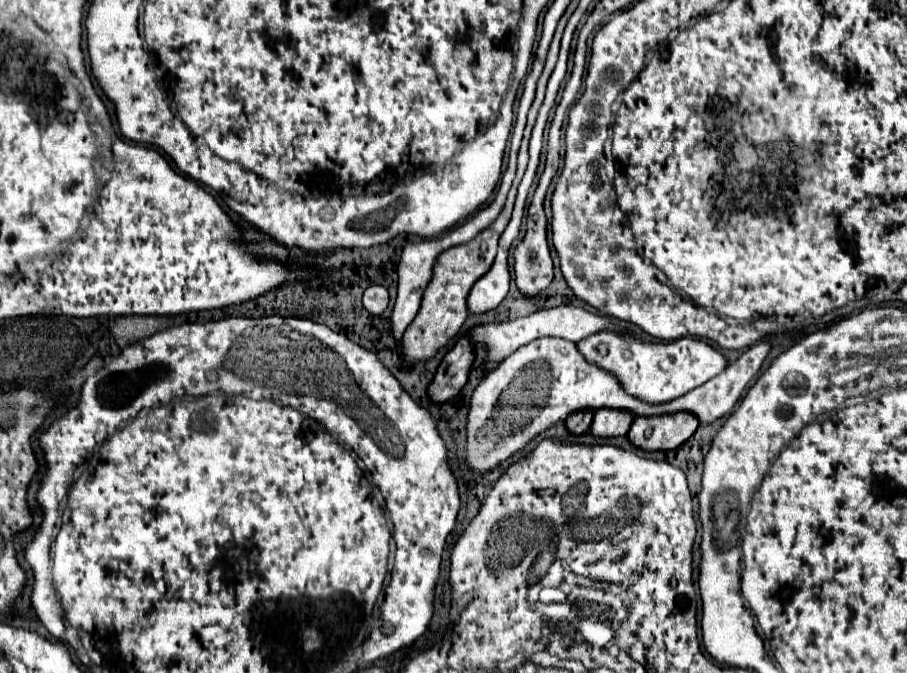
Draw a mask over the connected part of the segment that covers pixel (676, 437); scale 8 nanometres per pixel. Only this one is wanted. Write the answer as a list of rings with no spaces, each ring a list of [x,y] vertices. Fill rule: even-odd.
[[[689,413],[663,417],[637,417],[627,433],[629,441],[643,451],[671,451],[683,445],[699,427]]]

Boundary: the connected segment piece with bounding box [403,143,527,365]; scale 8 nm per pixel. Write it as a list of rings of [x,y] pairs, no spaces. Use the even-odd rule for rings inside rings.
[[[521,143],[519,163],[517,163],[517,177],[519,179],[513,181],[507,203],[505,203],[503,211],[499,213],[499,217],[487,229],[477,233],[471,241],[467,241],[463,245],[457,245],[457,247],[451,247],[437,257],[435,267],[433,267],[433,277],[431,277],[431,281],[429,281],[425,293],[423,293],[421,309],[419,309],[417,317],[413,319],[413,323],[407,327],[407,331],[403,335],[403,355],[405,355],[409,365],[417,365],[417,363],[425,363],[427,359],[433,359],[461,331],[461,325],[467,319],[467,295],[469,295],[473,283],[479,277],[483,277],[495,261],[497,241],[499,241],[503,229],[507,227],[507,223],[511,219],[513,201],[515,201],[515,195],[517,195],[517,185],[519,185],[519,181],[525,173],[525,167],[527,167],[527,145]]]

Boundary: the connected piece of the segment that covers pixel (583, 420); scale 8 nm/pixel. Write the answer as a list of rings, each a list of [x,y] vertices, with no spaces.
[[[591,411],[573,413],[573,415],[565,421],[565,427],[567,427],[567,431],[571,431],[573,435],[583,435],[583,433],[589,429],[589,425],[591,425],[591,417],[593,417]]]

